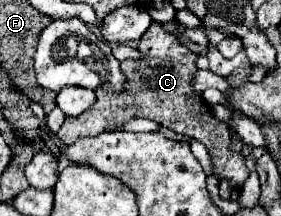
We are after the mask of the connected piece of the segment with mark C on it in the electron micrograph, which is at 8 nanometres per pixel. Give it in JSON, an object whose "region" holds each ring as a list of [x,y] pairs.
{"region":[[[153,22],[145,32],[145,50],[139,60],[123,60],[121,72],[125,76],[125,90],[113,92],[105,88],[95,90],[95,104],[79,114],[77,118],[65,118],[63,126],[57,132],[57,138],[65,144],[73,144],[81,136],[101,134],[111,124],[123,124],[133,116],[149,118],[161,126],[167,126],[179,134],[189,134],[191,138],[203,142],[213,156],[215,176],[227,178],[233,182],[233,188],[243,186],[249,176],[243,152],[231,148],[229,128],[213,116],[211,106],[203,100],[199,92],[193,90],[193,76],[199,70],[197,58],[199,54],[185,48],[173,34],[167,34],[161,24]]]}

